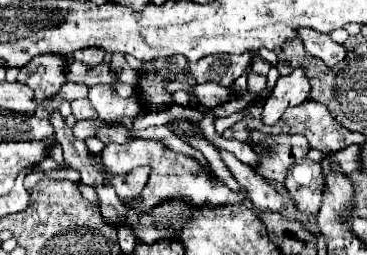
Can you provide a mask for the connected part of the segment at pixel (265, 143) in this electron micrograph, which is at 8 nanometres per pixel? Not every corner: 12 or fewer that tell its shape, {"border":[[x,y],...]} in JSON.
{"border":[[251,133],[259,155],[257,171],[267,181],[283,181],[293,159],[309,151],[301,135]]}

